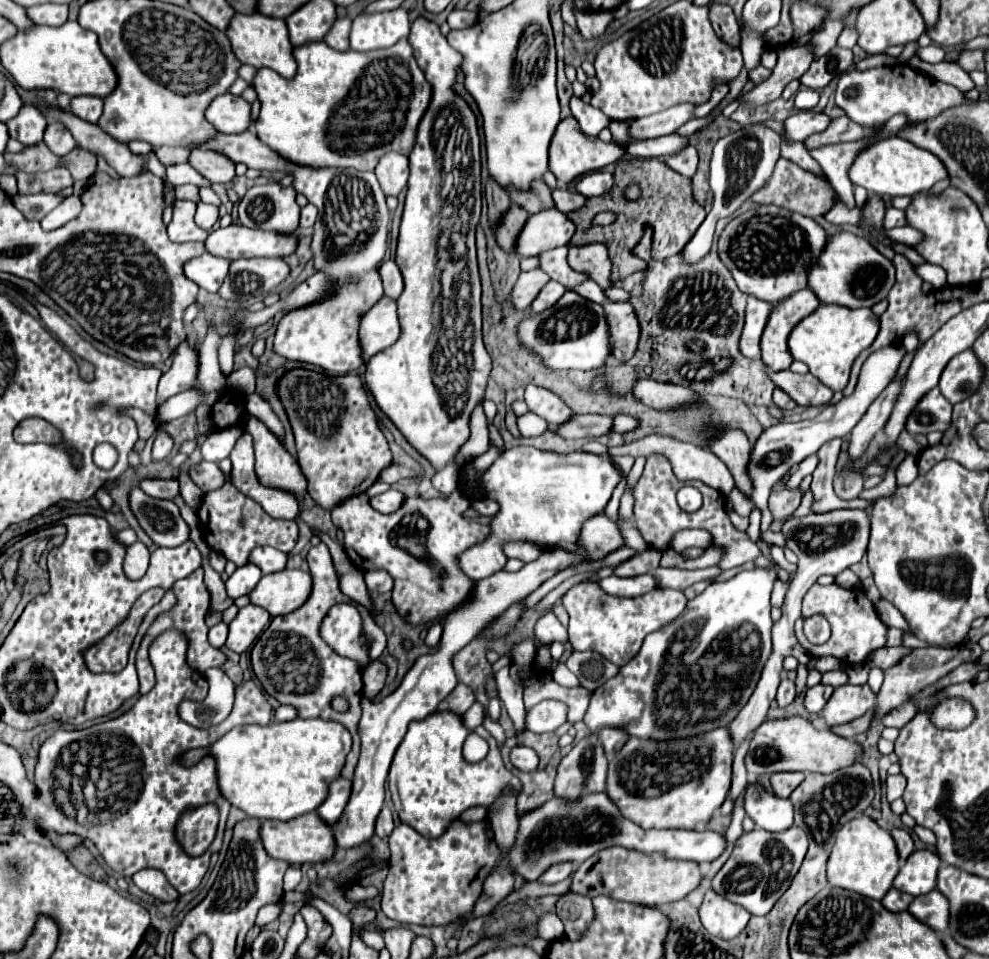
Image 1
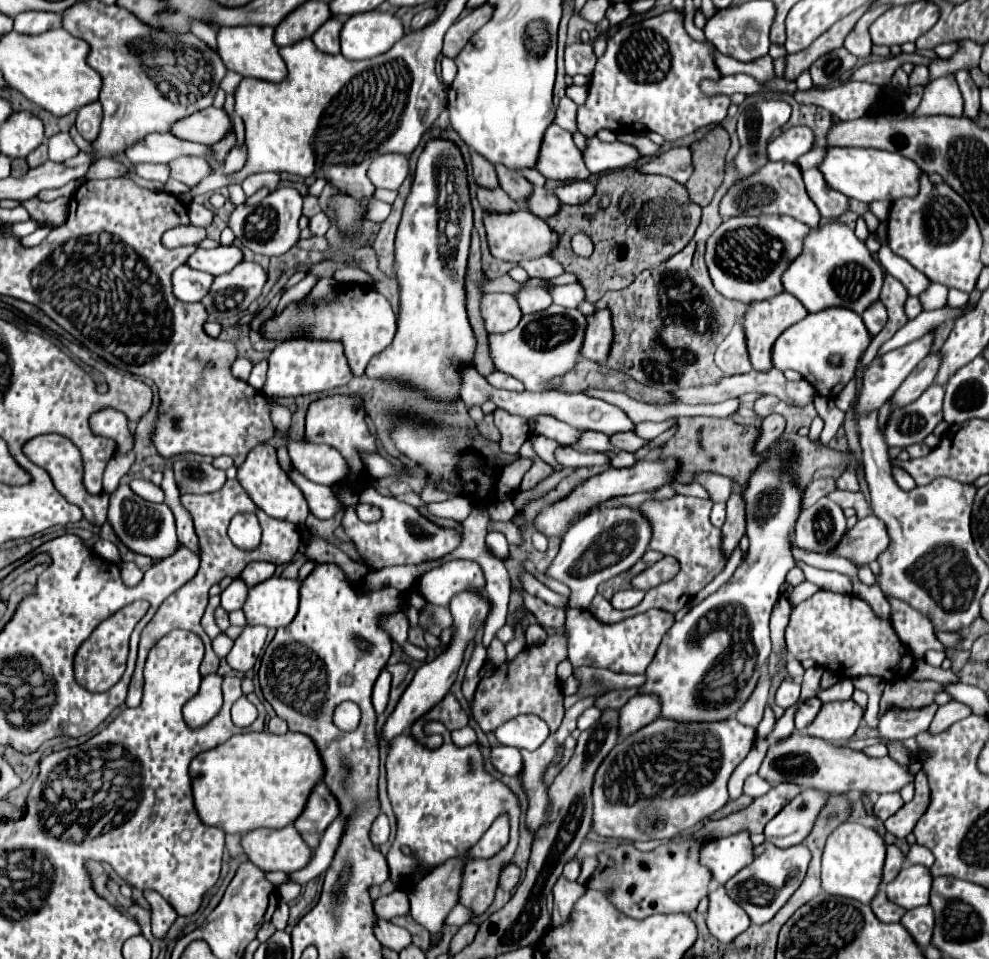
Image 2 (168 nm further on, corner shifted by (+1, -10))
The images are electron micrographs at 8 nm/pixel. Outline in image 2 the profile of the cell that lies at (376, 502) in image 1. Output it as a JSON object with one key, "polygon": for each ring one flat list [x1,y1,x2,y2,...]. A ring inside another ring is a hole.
{"polygon":[[362,503,356,507,356,513,358,513,358,517,362,521,376,521,376,519,382,517,382,511,378,507,374,507,374,505,362,505]]}

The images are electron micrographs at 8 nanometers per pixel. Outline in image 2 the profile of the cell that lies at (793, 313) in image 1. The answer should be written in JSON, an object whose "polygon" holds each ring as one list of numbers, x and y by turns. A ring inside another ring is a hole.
{"polygon":[[782,293,776,295,774,299,766,299,762,303,752,303,746,317,744,317,744,327,746,327,746,341,750,347,750,361,752,367,756,371,770,371,774,367,772,363,772,347,776,343,776,339,794,323,802,321,808,315,806,307,802,303,798,303,798,299,794,299,794,295,790,293]]}

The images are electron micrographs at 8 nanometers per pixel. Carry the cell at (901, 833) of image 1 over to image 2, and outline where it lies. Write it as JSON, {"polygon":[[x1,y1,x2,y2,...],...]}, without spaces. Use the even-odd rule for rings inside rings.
{"polygon":[[888,845,888,855,886,855,886,865,884,865,884,883,890,883,896,879,904,863,904,853,896,845]]}

